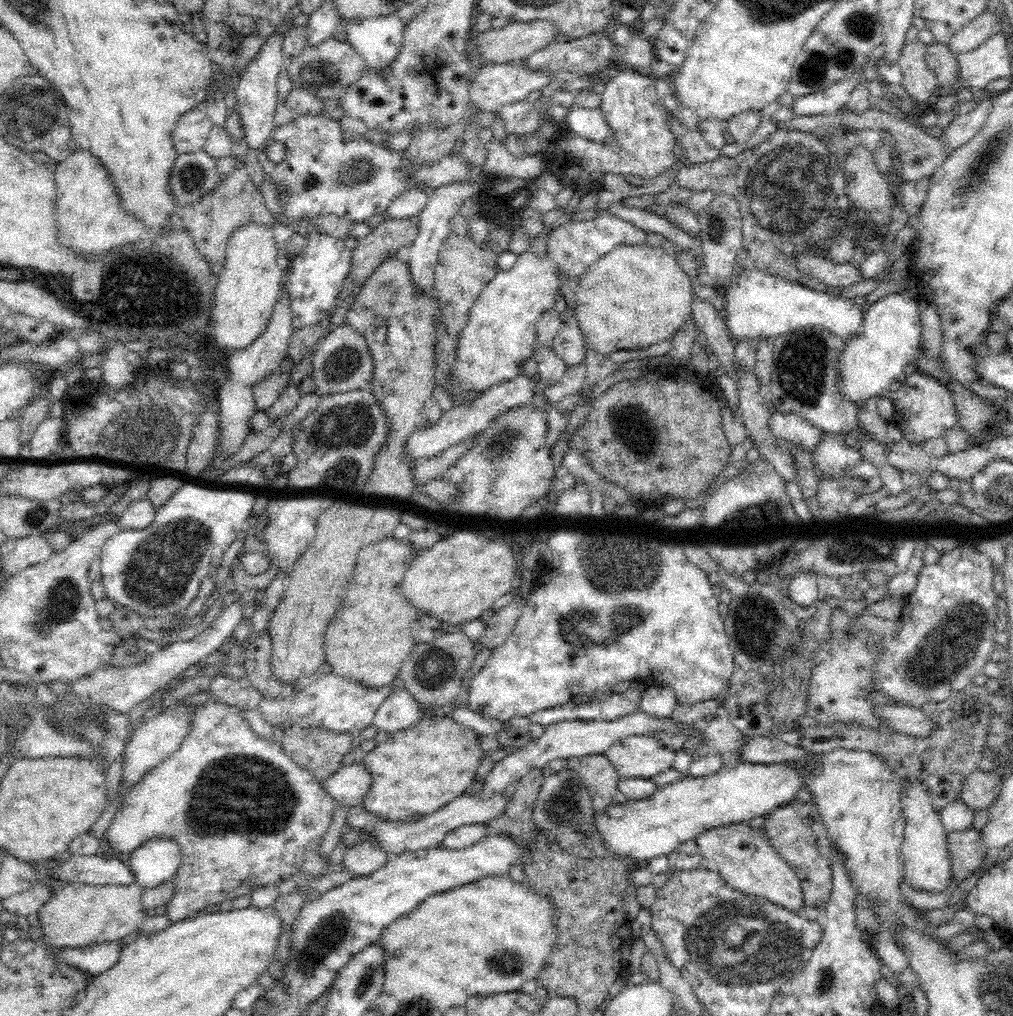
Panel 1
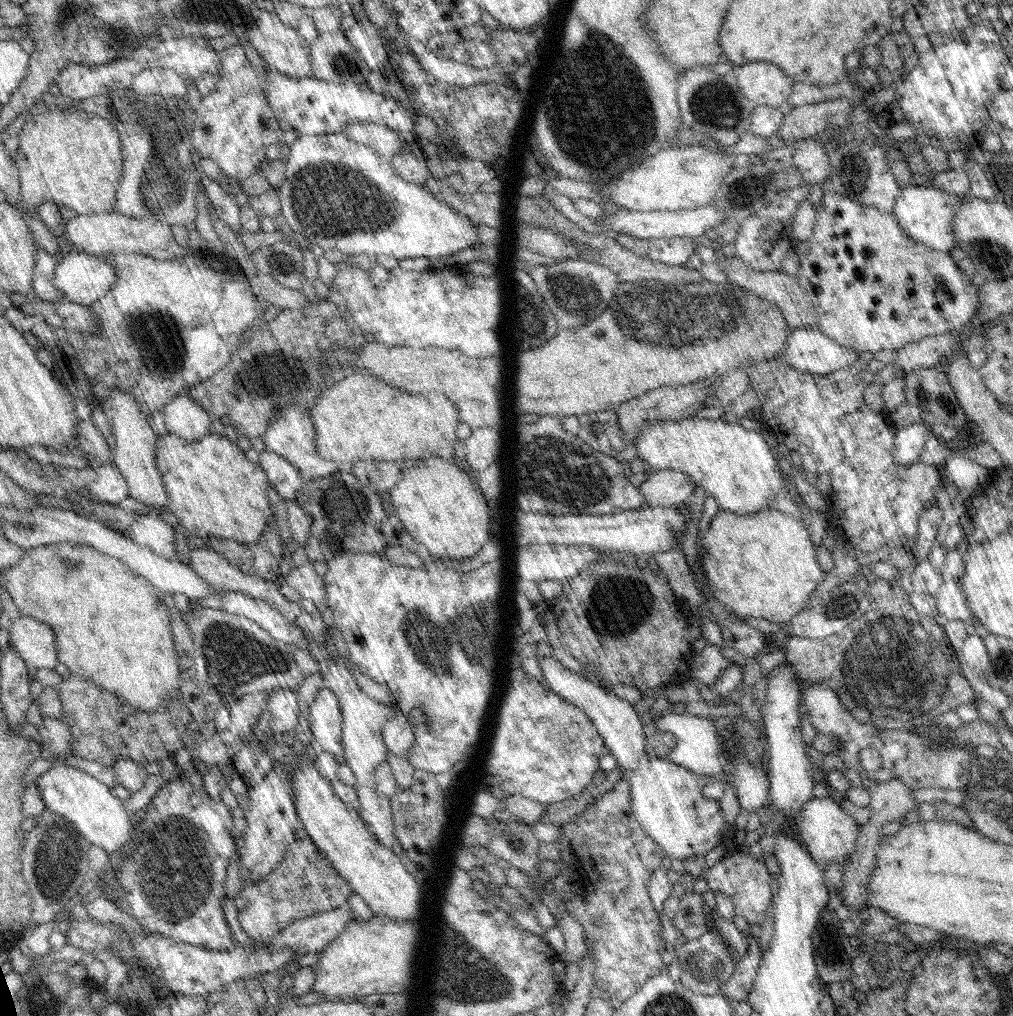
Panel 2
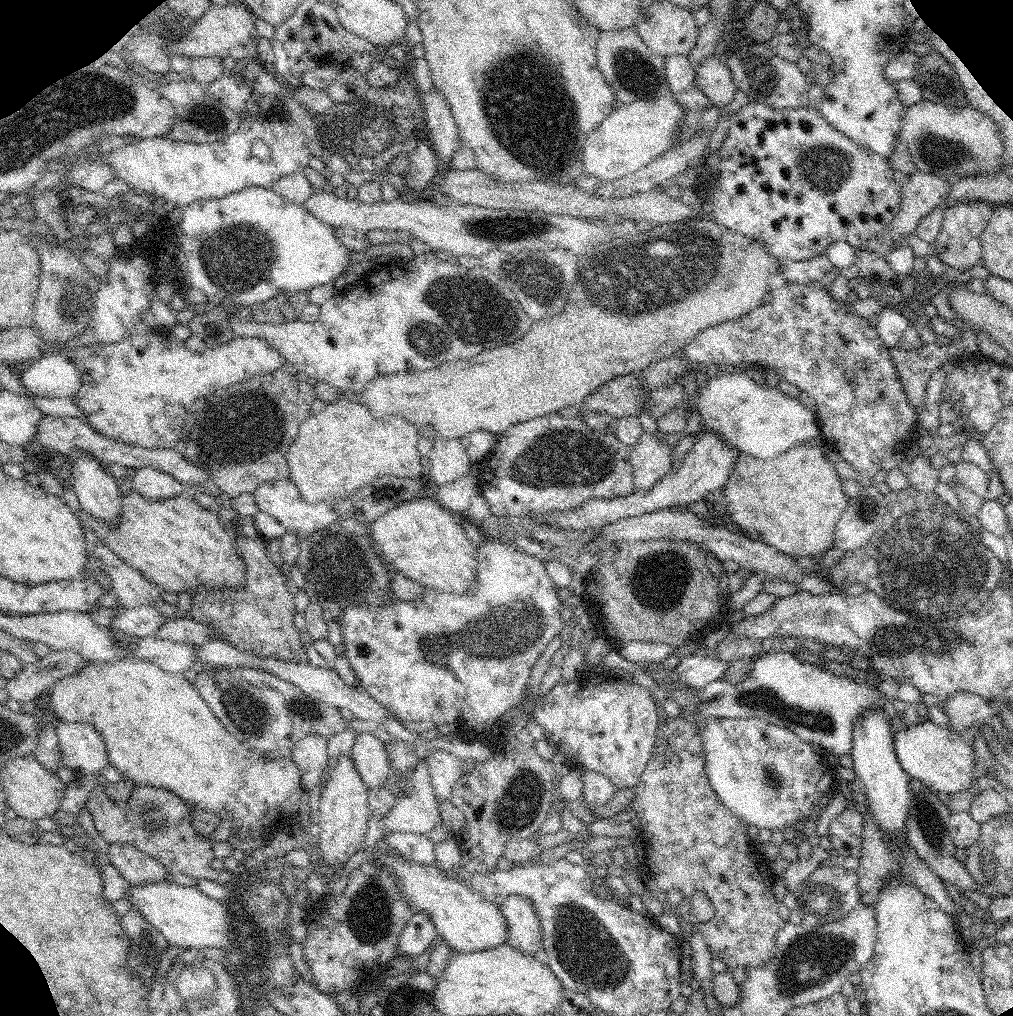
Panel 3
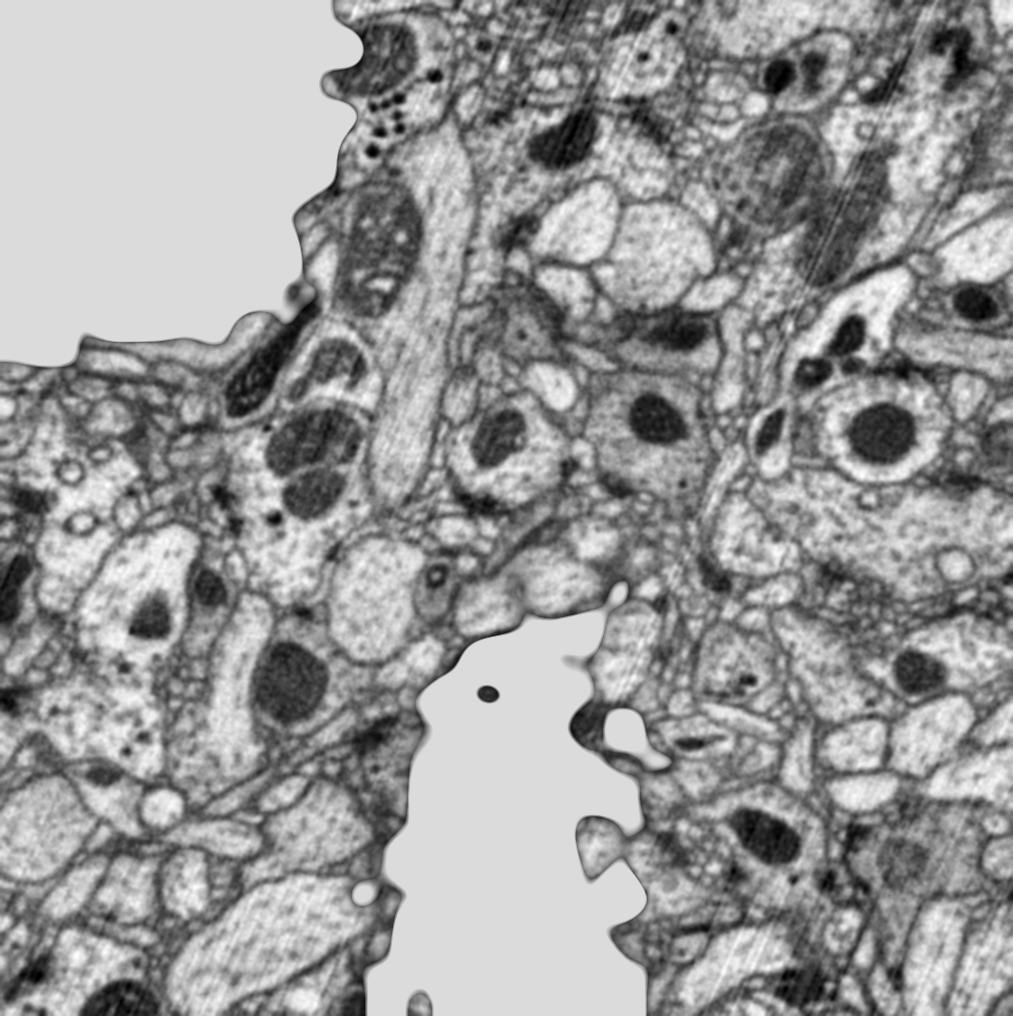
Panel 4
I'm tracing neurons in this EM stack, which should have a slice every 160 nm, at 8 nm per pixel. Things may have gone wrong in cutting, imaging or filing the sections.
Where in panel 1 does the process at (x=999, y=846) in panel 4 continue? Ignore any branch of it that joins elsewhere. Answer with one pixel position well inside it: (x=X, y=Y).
(x=966, y=852)

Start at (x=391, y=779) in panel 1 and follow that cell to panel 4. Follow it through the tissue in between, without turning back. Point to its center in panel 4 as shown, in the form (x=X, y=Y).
(x=325, y=827)

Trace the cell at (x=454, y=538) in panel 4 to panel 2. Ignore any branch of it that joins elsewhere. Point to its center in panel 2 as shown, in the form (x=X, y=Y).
(x=481, y=450)

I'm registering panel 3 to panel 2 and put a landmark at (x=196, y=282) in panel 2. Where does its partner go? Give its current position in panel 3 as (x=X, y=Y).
(x=140, y=366)

